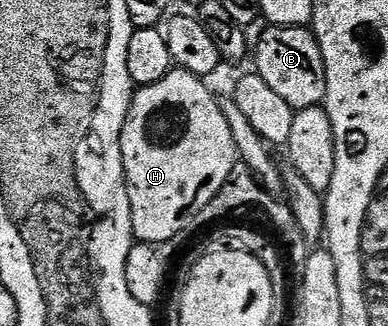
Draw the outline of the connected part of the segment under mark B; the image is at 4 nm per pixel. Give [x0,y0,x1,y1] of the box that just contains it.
[254,27,326,111]

